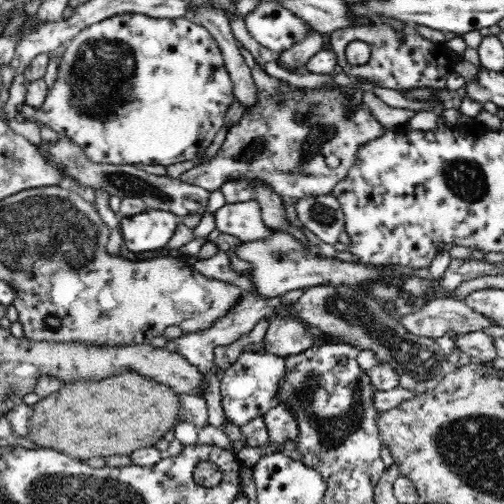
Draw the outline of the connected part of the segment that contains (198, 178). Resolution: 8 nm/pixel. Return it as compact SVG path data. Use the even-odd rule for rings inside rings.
M255 65L251 71L259 92L258 104L227 130L225 141L212 158L179 174L180 181L212 192L232 178L247 181L261 178L281 196L285 206L296 204L306 194L320 196L331 193L354 166L358 148L365 142L380 138L388 130L370 111L366 111L363 104L357 109L345 109L352 100L348 94L328 88L294 87L272 77L270 71L260 65ZM294 114L303 116L303 123L296 123ZM328 154L336 154L340 158L337 168L329 168L324 163Z

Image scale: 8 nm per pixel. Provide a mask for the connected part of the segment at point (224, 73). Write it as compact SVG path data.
M119 14L101 20L92 26L81 30L72 40L62 47L57 78L51 86L48 86L46 99L39 108L32 107L26 103L21 104L18 111L23 117L22 122L33 122L41 129L50 128L56 132L58 138L68 137L74 145L84 151L84 155L93 163L112 163L114 165L162 165L170 166L184 160L202 159L206 150L210 148L214 136L224 124L224 115L229 111L235 101L233 93L233 82L228 70L226 70L223 54L216 39L198 22L191 22L184 17L180 18L152 18L144 14Z

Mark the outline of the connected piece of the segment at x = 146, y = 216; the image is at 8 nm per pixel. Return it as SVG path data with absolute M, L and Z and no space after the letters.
M148 209L120 220L120 229L126 247L132 252L148 252L167 246L180 217L167 210Z

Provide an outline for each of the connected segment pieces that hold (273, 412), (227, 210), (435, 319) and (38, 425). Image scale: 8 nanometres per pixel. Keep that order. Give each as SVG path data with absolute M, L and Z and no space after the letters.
M284 404L274 405L263 416L268 431L269 443L276 447L287 447L288 442L294 442L298 436L298 423L292 411Z
M254 199L236 204L226 203L215 211L215 217L221 233L236 236L243 242L265 241L274 232L264 224L260 205Z
M437 296L405 316L394 313L397 322L409 333L423 338L440 338L452 331L467 334L482 331L493 322L473 312L465 302L452 296Z
M124 370L118 376L100 380L100 382L80 382L80 384L64 384L64 388L48 394L31 406L28 415L28 430L26 439L37 447L62 450L78 460L90 460L94 457L109 457L113 455L131 456L140 448L153 447L154 444L170 430L170 426L178 418L180 399L168 386L154 380L147 380L140 374Z

